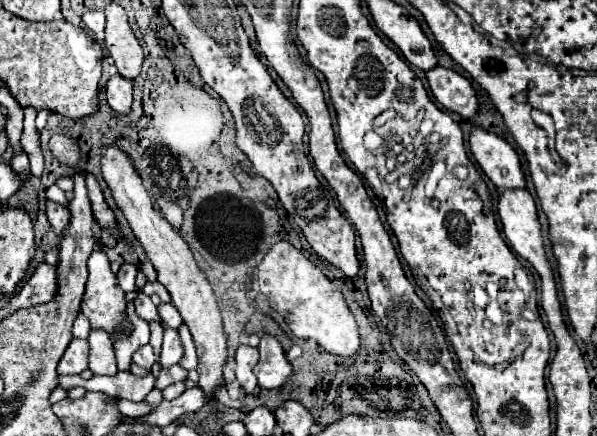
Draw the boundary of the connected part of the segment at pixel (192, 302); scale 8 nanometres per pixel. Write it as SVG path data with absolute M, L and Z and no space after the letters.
M114 144L102 146L102 158L100 158L100 168L102 176L112 190L112 198L116 206L122 210L126 216L136 240L142 244L148 260L154 264L158 272L158 282L166 286L166 290L172 296L172 304L178 308L182 314L184 322L188 324L196 350L198 350L198 374L200 374L200 388L206 392L208 402L214 402L214 388L222 384L224 380L224 364L228 356L226 348L226 334L222 330L222 316L216 304L216 296L210 288L210 282L206 280L206 274L198 268L188 244L184 238L168 224L168 220L160 214L160 210L154 206L150 194L146 192L140 174L134 168L134 162L130 160L124 150L120 150Z

